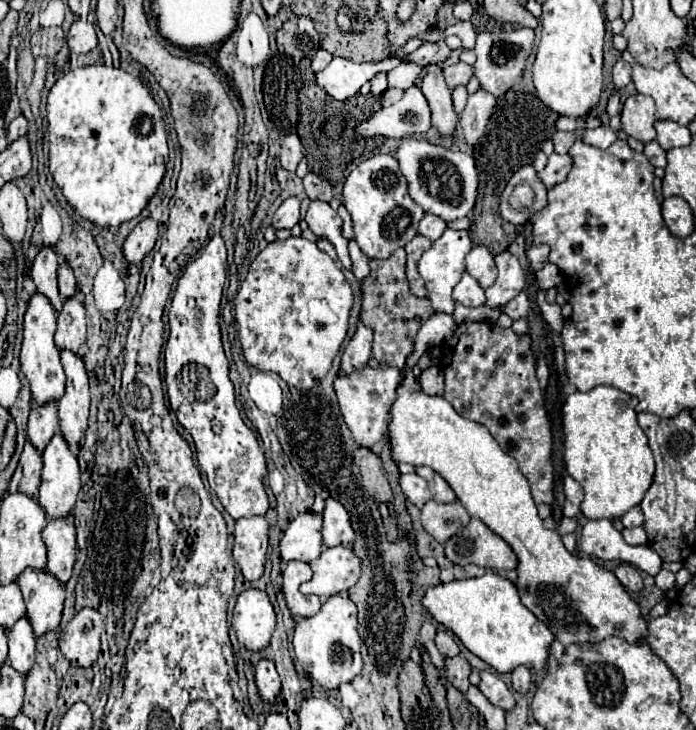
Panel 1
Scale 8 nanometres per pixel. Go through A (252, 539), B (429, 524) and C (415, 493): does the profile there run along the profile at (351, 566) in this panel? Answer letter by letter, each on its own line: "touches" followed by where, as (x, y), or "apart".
A: apart
B: apart
C: apart

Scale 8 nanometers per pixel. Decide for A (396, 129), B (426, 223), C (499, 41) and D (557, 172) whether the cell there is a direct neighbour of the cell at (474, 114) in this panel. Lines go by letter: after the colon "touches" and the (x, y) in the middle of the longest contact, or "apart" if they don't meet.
A: apart
B: apart
C: touches (489, 92)
D: apart

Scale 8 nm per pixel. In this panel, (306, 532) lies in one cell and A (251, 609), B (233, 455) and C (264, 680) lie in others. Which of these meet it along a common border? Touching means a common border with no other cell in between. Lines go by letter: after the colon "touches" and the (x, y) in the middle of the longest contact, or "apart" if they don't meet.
A: apart
B: apart
C: apart

